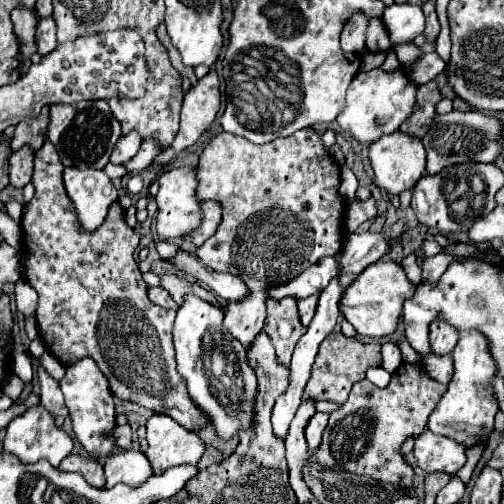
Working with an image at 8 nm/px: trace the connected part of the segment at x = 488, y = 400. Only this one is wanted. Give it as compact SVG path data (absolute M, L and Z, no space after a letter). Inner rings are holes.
M478 329L460 335L460 341L452 351L452 359L454 359L454 377L448 385L448 391L440 399L438 407L432 411L428 429L432 433L458 439L460 443L472 447L480 439L486 439L494 427L494 417L498 413L498 399L494 397L492 381L498 375L498 367L490 353L488 337Z

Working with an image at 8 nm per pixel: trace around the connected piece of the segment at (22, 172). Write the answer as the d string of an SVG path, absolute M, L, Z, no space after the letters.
M24 145L10 157L10 183L14 187L24 187L32 179L34 171L34 151Z

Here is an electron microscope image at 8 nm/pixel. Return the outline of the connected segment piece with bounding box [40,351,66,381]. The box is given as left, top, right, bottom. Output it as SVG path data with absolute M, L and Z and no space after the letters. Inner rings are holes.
M44 353L42 357L40 357L40 361L42 361L42 365L46 367L46 371L56 379L56 381L60 381L62 379L62 375L64 375L64 371L66 371L66 365L62 363L62 361L58 361L52 353Z

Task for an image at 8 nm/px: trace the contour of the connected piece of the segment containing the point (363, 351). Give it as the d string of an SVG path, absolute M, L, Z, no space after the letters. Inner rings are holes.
M332 331L320 345L316 361L312 365L310 381L304 387L304 395L312 401L334 401L344 403L350 395L350 389L354 383L362 381L366 377L366 371L370 367L382 365L382 345L380 343L360 343L354 337L346 337L340 331Z

